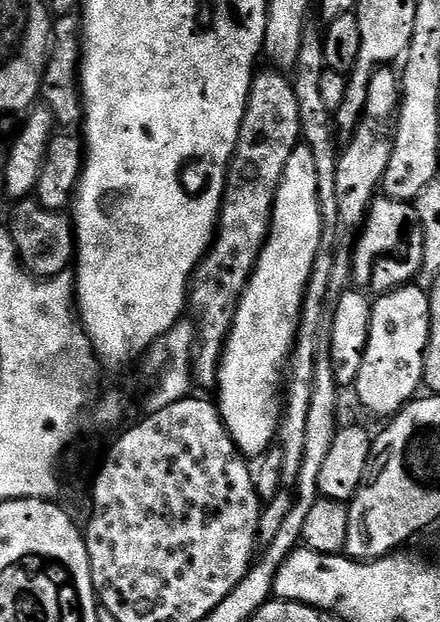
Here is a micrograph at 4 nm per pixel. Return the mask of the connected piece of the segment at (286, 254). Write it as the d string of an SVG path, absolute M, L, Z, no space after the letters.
M301 142L294 154L290 154L286 170L282 170L282 182L278 182L278 194L274 198L272 230L240 296L232 333L228 335L220 359L217 380L220 417L246 458L263 457L277 439L282 398L276 394L276 383L280 374L285 373L296 347L297 328L320 237L322 217L318 210L318 173L314 154L306 143Z

